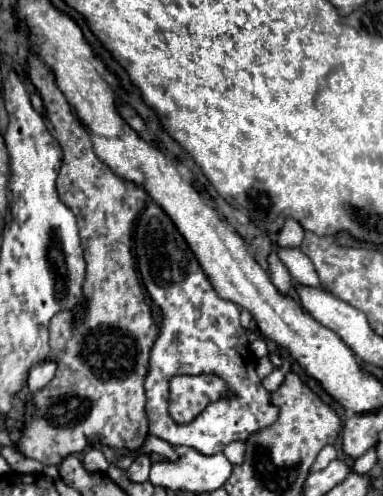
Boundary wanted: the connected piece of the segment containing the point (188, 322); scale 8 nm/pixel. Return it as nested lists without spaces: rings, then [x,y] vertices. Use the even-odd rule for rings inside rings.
[[[150,202],[146,206],[146,210],[140,214],[140,218],[136,222],[134,254],[136,254],[136,264],[138,264],[138,272],[142,276],[144,286],[148,290],[152,302],[162,310],[160,334],[150,350],[150,368],[148,368],[148,374],[144,380],[146,414],[148,414],[148,422],[150,422],[148,434],[158,436],[158,438],[170,442],[172,446],[180,446],[180,444],[190,446],[190,448],[196,448],[198,452],[210,456],[210,454],[222,452],[230,442],[248,440],[248,436],[252,436],[254,432],[274,424],[280,410],[278,410],[278,406],[272,404],[270,392],[262,386],[262,380],[256,374],[256,356],[248,348],[248,338],[246,338],[246,330],[240,324],[238,306],[234,302],[222,300],[214,292],[212,284],[208,282],[206,274],[202,272],[198,260],[194,258],[192,250],[184,242],[182,234],[176,230],[176,226],[168,218],[168,214],[160,206],[156,206],[154,202]],[[202,372],[220,376],[228,386],[228,394],[224,398],[208,404],[206,410],[202,414],[198,414],[192,422],[176,424],[168,414],[168,382],[176,374],[202,374]]]

